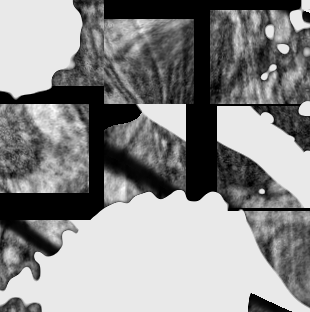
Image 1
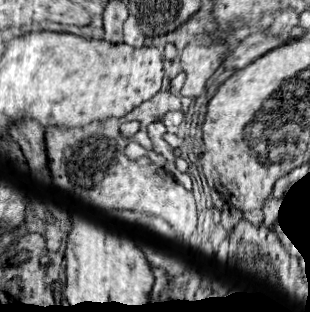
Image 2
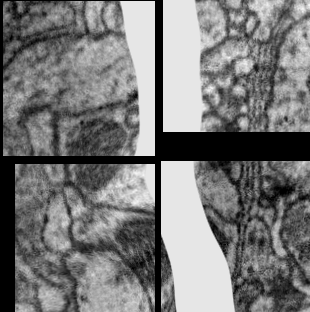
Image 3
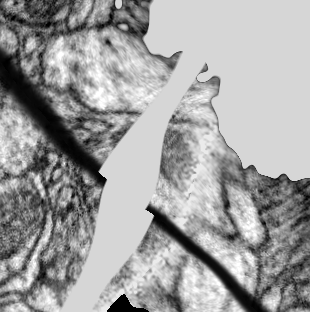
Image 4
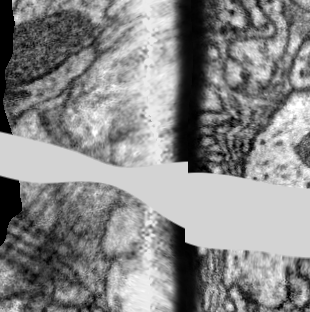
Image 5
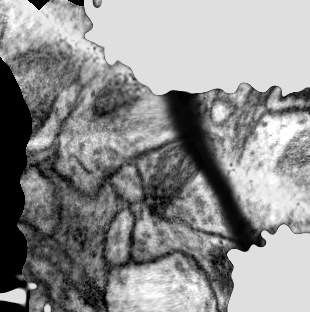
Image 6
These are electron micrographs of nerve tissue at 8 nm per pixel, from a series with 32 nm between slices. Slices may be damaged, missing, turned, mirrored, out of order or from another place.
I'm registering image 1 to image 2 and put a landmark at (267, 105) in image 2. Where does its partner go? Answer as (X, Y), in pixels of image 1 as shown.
(18, 113)

